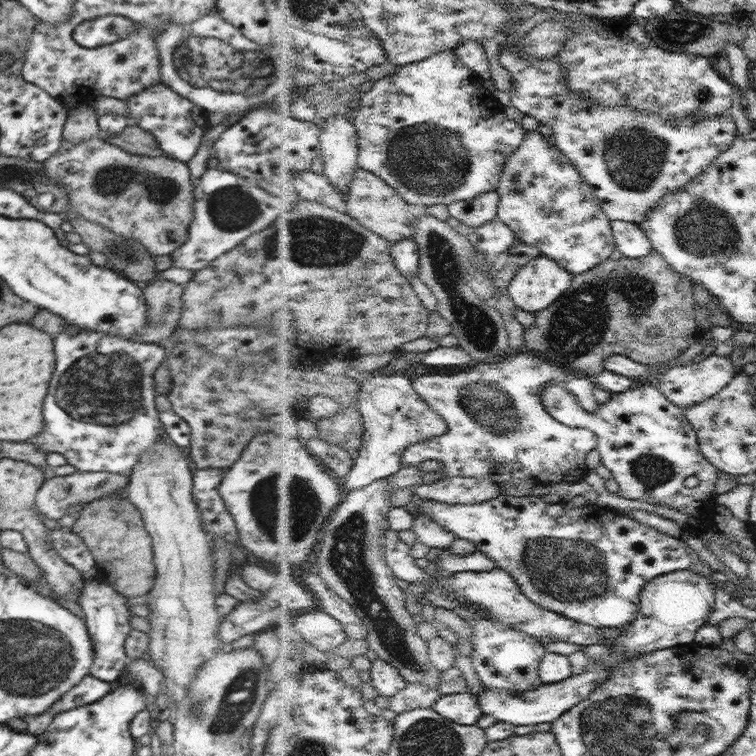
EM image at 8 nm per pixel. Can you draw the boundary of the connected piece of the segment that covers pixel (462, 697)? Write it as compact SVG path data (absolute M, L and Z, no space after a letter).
M470 691L443 696L433 708L442 716L465 725L478 725L486 715L480 698Z

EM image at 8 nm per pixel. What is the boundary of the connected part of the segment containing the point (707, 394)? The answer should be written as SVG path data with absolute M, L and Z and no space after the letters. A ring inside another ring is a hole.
M714 354L702 362L684 368L670 367L664 372L661 389L672 402L686 410L720 394L722 389L733 380L737 372L738 369L732 364L730 355Z

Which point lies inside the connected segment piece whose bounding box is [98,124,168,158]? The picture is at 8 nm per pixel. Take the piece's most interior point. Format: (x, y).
(136, 140)

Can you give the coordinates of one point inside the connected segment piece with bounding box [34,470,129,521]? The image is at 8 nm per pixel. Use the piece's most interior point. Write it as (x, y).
(54, 497)

